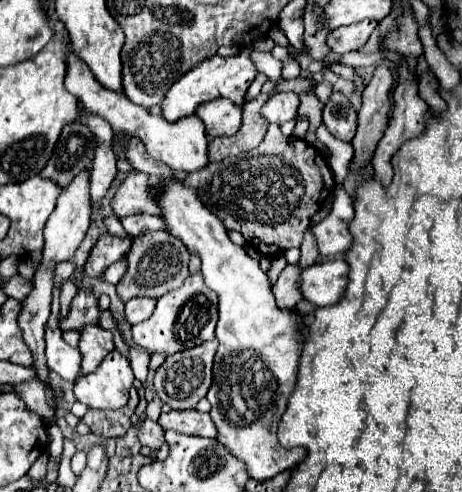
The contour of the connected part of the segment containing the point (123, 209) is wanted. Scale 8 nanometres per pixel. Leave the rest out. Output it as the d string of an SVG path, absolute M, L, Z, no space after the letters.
M131 171L117 187L111 199L111 209L119 219L135 213L149 213L149 215L161 213L155 203L155 191L145 181L147 175Z

